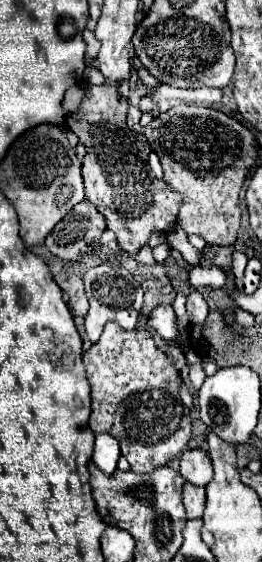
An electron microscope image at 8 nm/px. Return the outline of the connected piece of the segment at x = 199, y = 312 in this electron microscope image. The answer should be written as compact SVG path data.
M193 291L187 297L187 315L189 315L189 321L191 323L203 323L207 319L207 313L209 313L209 307L207 307L205 297L199 291Z

